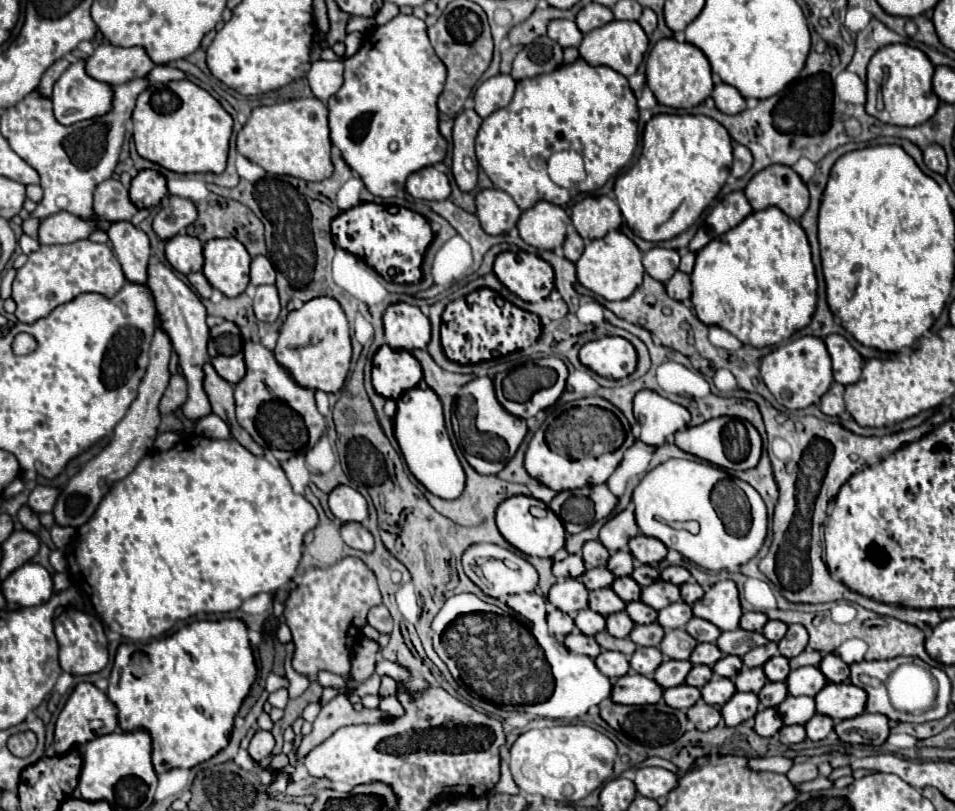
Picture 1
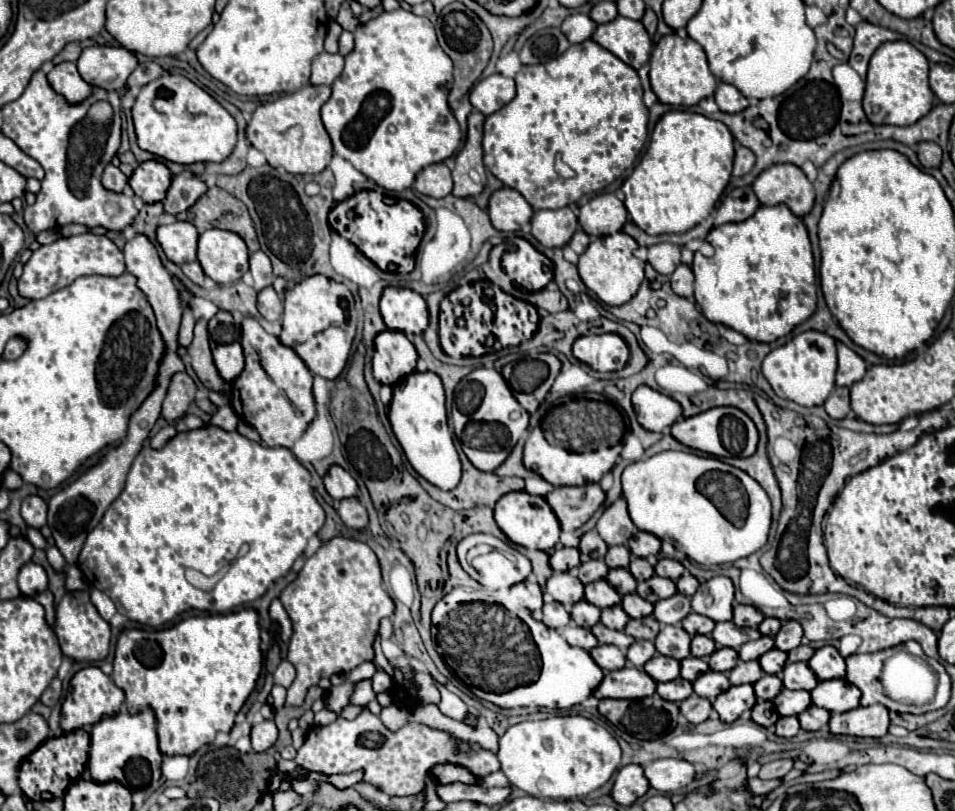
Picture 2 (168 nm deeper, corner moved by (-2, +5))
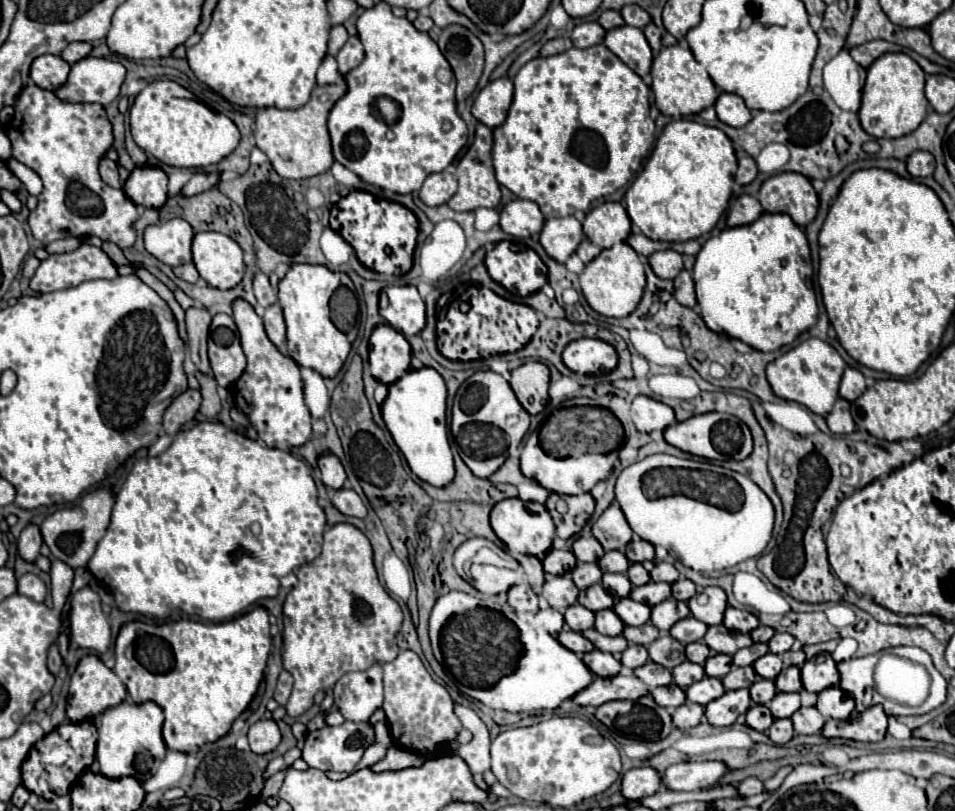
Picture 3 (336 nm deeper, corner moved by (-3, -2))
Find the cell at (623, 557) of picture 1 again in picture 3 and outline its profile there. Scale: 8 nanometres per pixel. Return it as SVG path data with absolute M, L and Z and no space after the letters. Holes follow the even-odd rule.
M614 550L614 552L606 552L600 558L598 566L600 566L602 572L626 572L628 566L630 566L630 562L628 562L628 558L622 552Z

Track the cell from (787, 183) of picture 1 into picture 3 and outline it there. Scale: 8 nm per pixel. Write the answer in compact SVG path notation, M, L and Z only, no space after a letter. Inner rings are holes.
M798 172L770 176L762 184L758 200L764 212L784 212L800 228L806 228L818 212L818 194L810 180Z

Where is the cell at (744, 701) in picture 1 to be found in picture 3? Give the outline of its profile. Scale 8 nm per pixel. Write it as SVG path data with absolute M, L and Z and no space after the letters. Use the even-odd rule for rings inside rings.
M746 688L742 690L730 690L724 692L720 698L712 700L704 714L714 726L732 726L740 714L744 714L750 708L750 694Z

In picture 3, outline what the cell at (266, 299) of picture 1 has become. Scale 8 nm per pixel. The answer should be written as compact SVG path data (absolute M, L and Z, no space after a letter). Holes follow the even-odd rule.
M274 304L270 308L264 310L264 326L266 326L266 334L272 340L272 344L284 352L286 346L286 326L284 326L284 316L282 316L282 308L280 304Z

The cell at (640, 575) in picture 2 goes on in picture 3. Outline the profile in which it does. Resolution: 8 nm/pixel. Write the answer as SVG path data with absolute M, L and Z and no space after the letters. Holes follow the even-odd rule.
M632 564L632 566L628 568L628 578L630 578L630 582L632 582L634 586L642 586L642 584L650 582L650 576L648 576L648 572L644 570L642 564Z

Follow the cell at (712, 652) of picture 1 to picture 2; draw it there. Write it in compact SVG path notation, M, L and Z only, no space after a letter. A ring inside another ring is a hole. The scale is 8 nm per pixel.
M695 635L691 639L691 655L693 657L709 657L715 651L715 641L709 635Z

